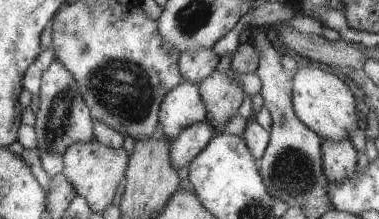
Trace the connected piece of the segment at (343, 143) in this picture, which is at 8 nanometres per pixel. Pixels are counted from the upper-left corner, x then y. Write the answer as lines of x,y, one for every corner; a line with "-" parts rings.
351,140
324,141
324,170
329,182
344,182
354,178
358,164
357,151

